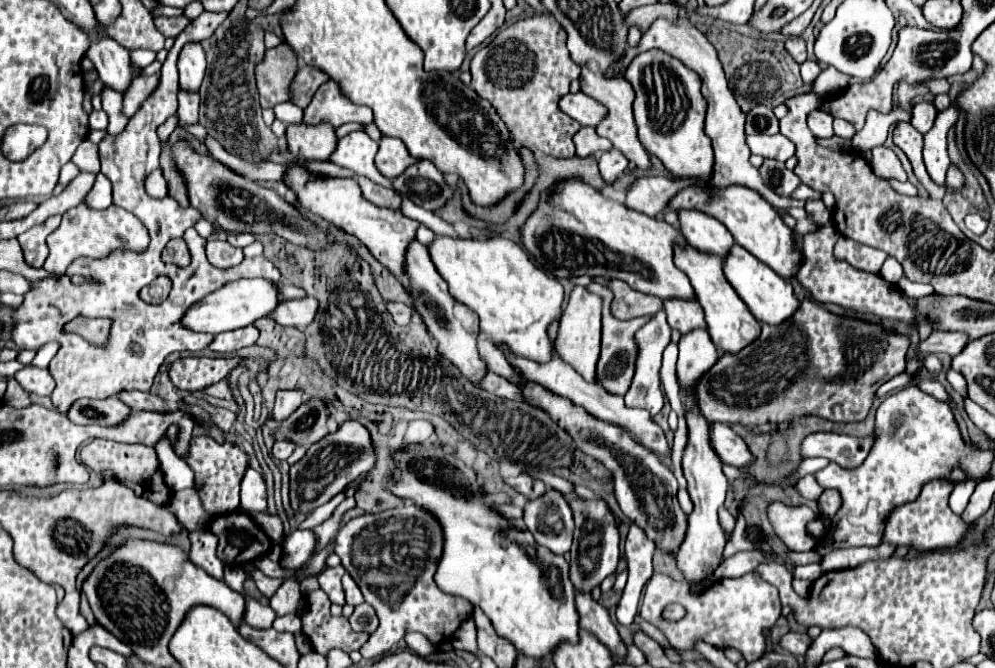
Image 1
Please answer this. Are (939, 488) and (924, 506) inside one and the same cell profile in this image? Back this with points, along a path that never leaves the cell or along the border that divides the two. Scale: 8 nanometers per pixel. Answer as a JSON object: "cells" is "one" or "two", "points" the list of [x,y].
{"cells":"one","points":[[935,499]]}

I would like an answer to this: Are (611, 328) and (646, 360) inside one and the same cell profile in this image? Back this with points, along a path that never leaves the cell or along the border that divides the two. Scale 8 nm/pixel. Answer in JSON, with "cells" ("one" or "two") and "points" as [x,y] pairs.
{"cells":"two","points":[[624,397],[630,389],[635,374],[637,346],[634,338],[636,332],[648,322],[649,317]]}

